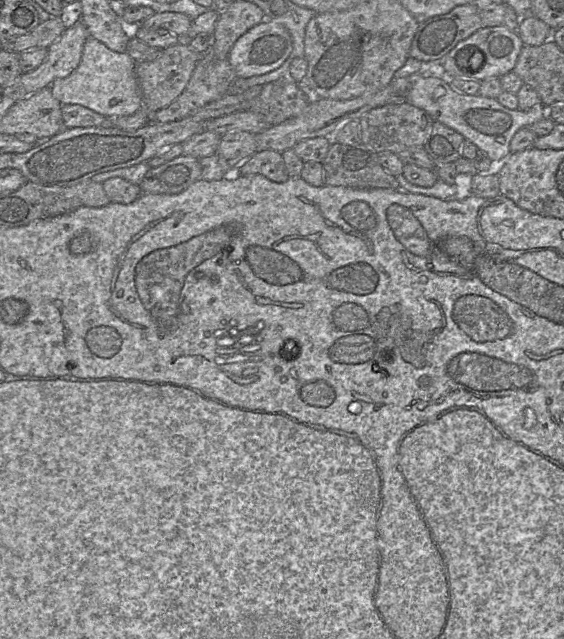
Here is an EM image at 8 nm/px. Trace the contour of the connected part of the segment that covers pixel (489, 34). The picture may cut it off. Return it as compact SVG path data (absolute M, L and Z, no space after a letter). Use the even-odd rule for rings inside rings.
M504 24L495 27L483 27L467 39L460 41L440 60L442 61L442 66L445 70L445 77L447 79L461 78L481 82L487 78L501 78L505 74L511 72L516 65L523 46L524 43L517 32L509 30ZM467 47L474 47L478 49L484 56L484 62L481 68L475 72L460 69L456 63L457 54Z

